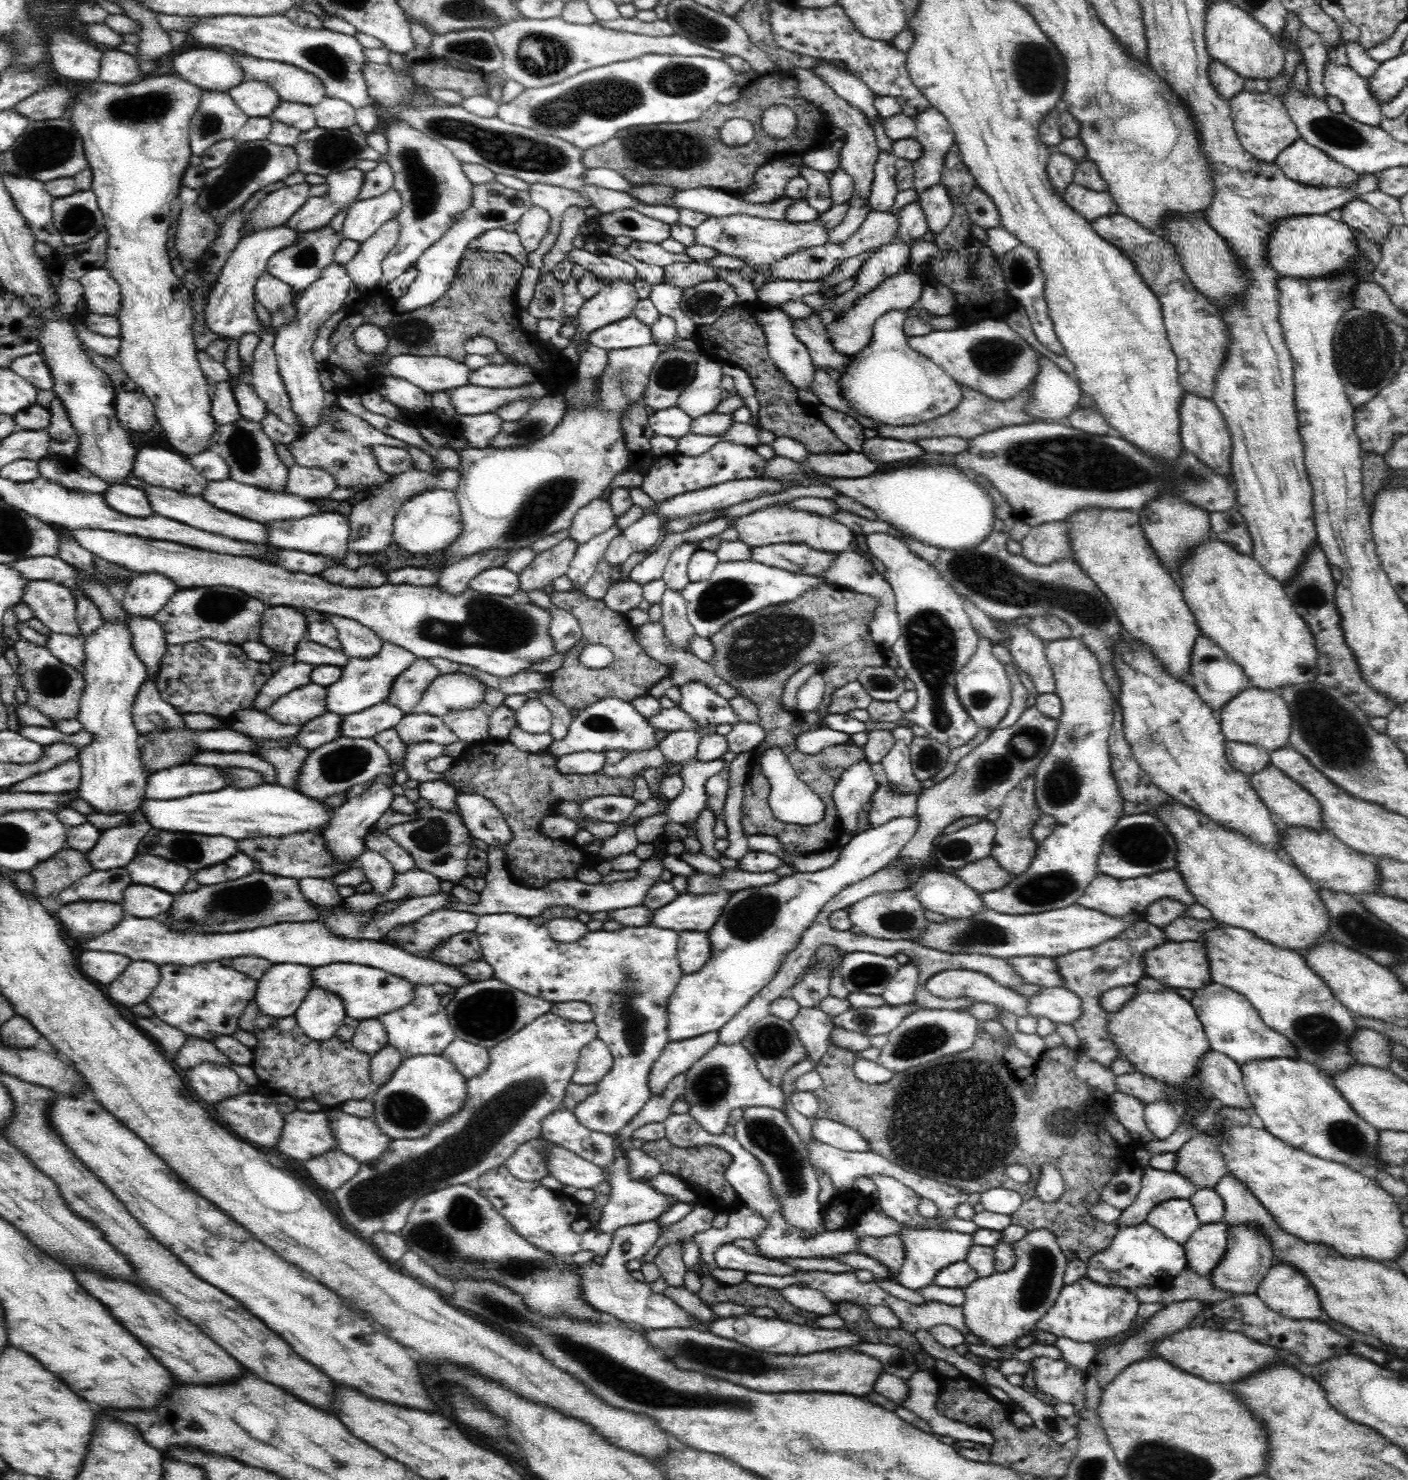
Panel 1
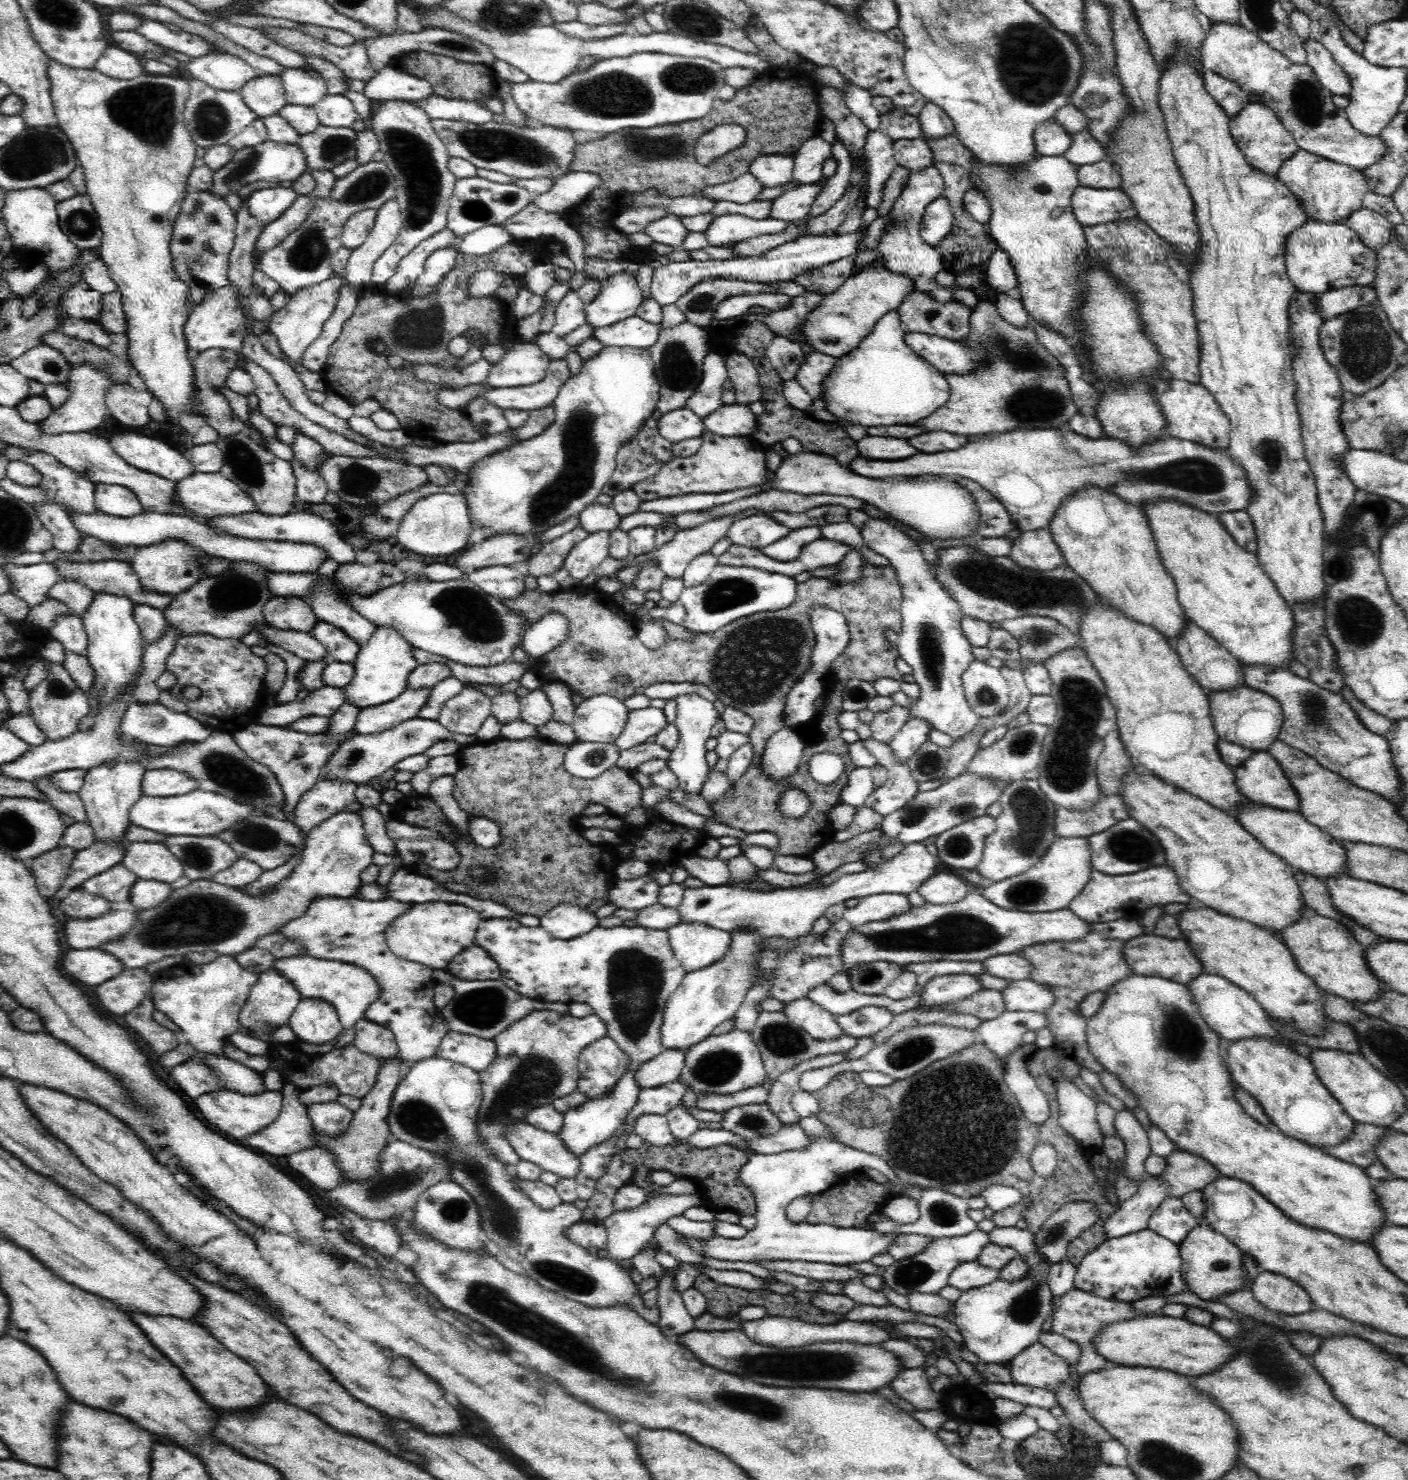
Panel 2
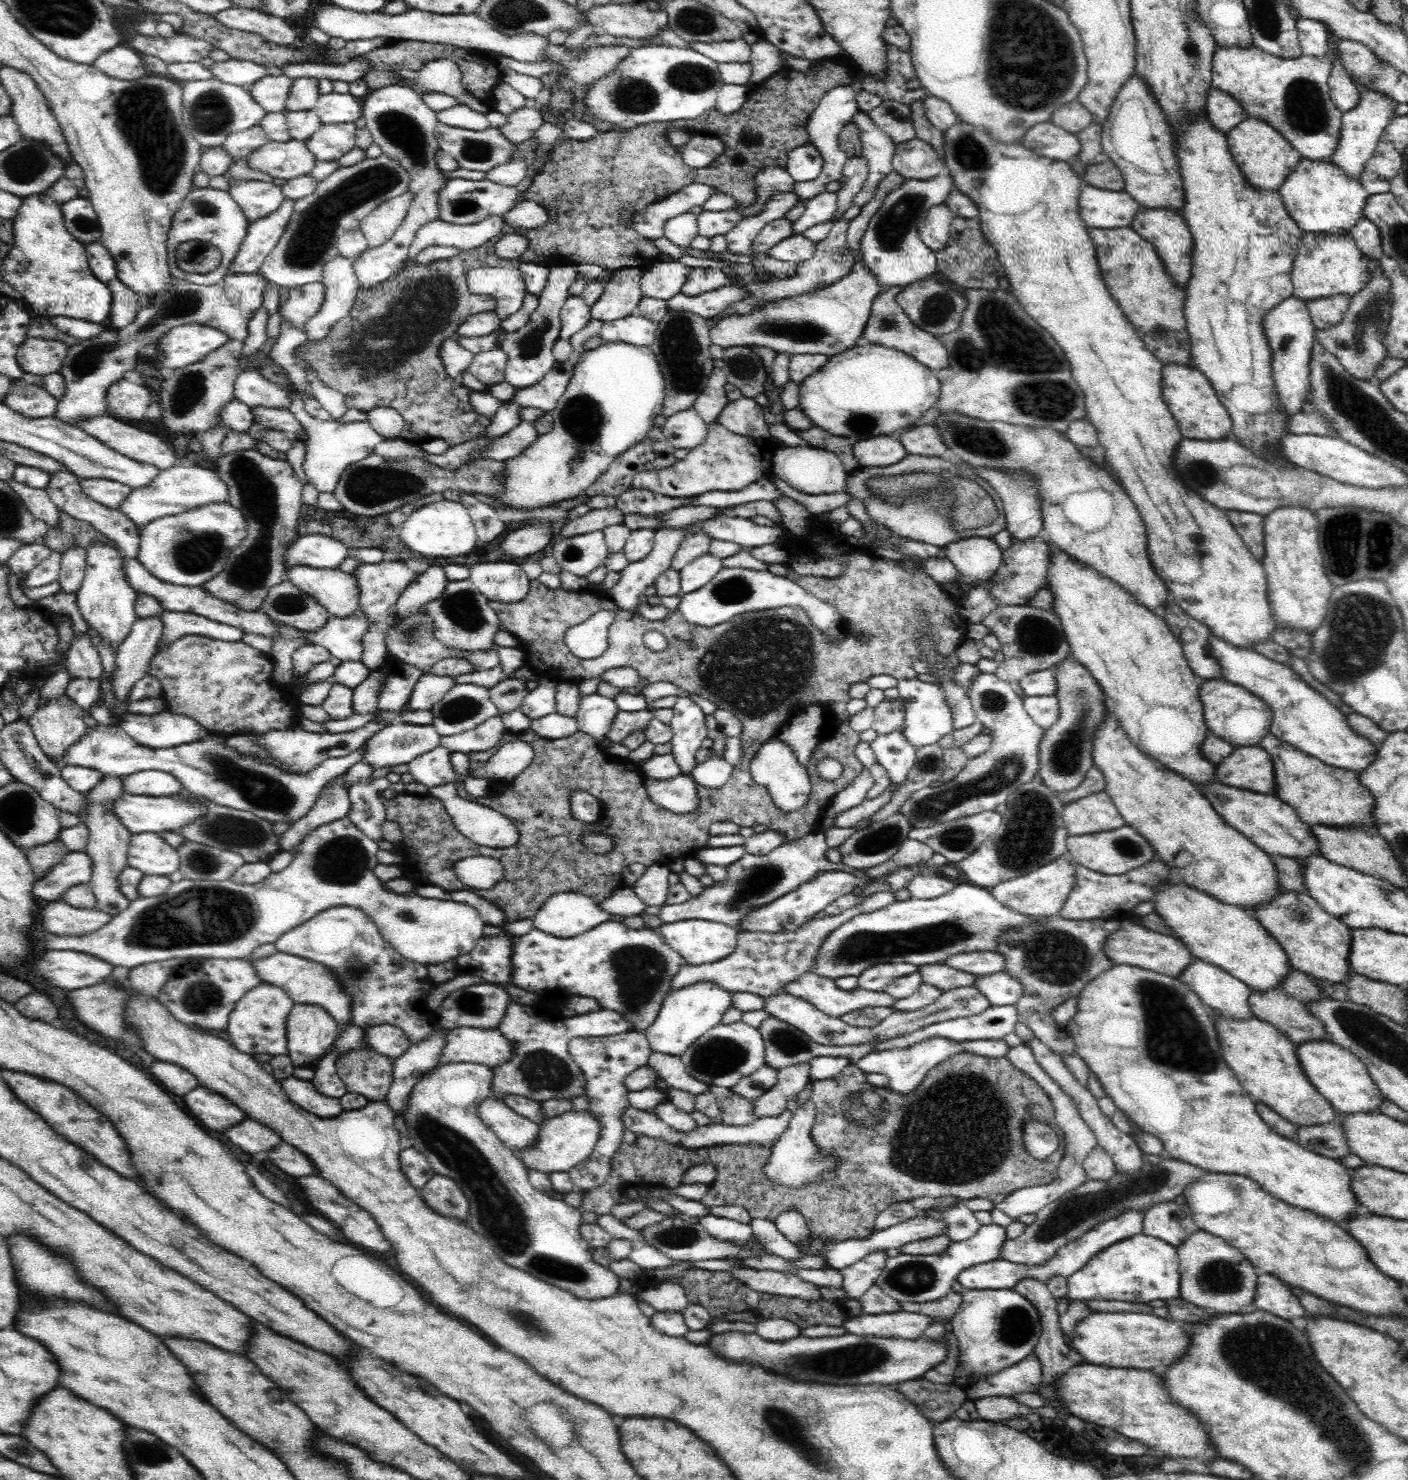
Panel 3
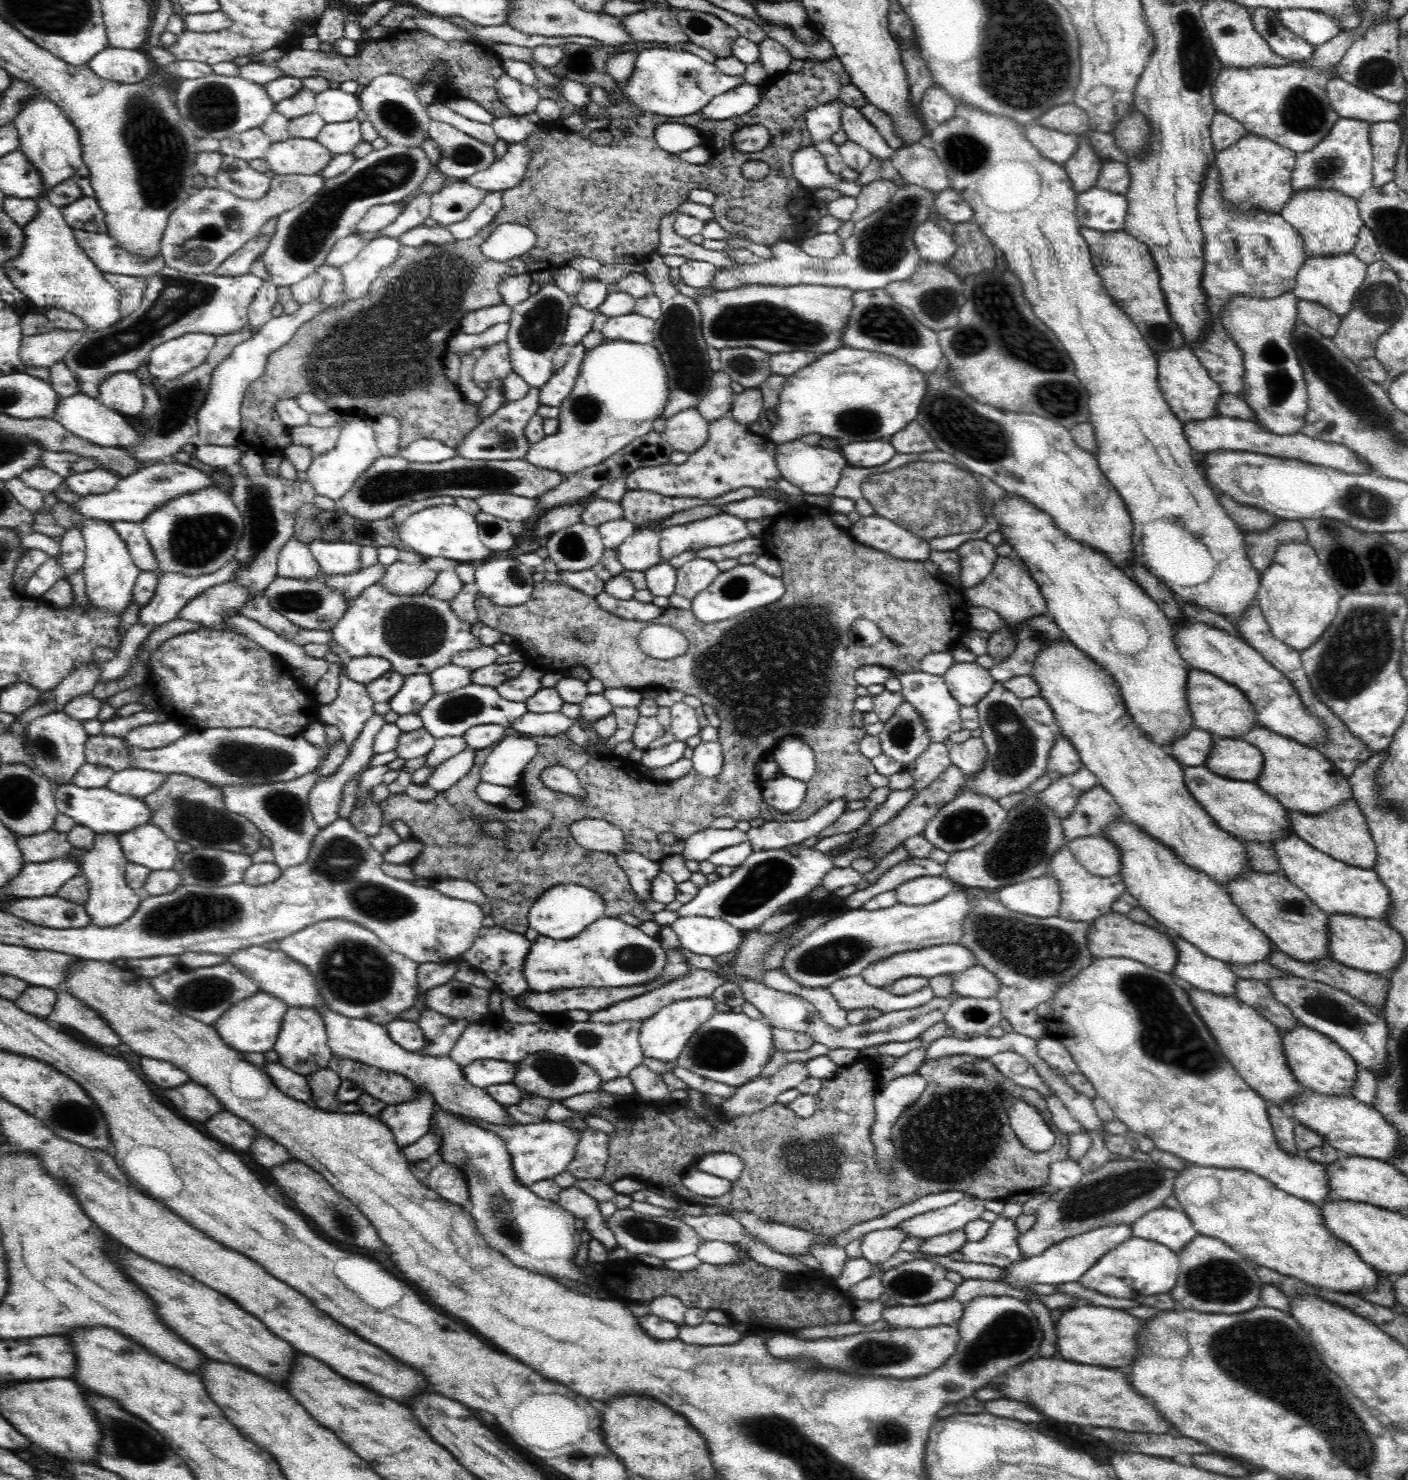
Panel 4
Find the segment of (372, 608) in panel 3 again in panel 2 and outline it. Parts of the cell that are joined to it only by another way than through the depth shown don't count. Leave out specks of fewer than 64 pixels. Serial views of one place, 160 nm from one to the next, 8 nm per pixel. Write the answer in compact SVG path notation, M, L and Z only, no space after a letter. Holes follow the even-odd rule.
M378 560L364 566L357 563L338 564L332 577L344 588L351 588L354 592L372 594L380 588L388 588L392 584L404 582L407 575L392 563Z

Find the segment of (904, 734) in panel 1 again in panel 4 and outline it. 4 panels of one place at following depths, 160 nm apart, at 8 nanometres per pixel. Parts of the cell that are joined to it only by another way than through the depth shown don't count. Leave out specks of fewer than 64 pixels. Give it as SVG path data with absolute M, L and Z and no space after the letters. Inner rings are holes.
M923 671L902 673L896 676L900 681L901 694L912 709L920 715L922 725L932 743L944 743L952 732L962 729L958 701L951 695L945 680L940 675L930 675Z

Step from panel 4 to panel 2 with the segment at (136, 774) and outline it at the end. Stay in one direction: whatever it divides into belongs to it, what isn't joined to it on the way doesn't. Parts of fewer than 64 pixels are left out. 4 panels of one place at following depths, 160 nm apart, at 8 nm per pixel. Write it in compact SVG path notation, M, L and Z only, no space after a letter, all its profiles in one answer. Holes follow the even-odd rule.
M154 768L144 773L141 791L146 796L168 798L188 794L199 788L199 782L187 772L175 768Z

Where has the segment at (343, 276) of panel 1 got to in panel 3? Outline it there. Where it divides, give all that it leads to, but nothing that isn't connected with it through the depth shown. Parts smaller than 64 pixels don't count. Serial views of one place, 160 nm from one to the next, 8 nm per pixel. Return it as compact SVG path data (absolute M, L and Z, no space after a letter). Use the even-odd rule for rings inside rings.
M310 283L290 289L289 297L279 309L282 322L306 334L306 324L320 310L324 297L324 283Z

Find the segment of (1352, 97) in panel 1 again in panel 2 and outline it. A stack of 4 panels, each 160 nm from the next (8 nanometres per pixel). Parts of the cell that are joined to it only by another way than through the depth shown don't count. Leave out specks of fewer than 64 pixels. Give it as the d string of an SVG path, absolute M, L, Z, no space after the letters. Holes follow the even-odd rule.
M1312 38L1305 44L1305 49L1308 55L1307 65L1312 68L1324 89L1332 93L1332 96L1349 98L1352 92L1351 80L1347 77L1347 72L1336 64L1328 50Z

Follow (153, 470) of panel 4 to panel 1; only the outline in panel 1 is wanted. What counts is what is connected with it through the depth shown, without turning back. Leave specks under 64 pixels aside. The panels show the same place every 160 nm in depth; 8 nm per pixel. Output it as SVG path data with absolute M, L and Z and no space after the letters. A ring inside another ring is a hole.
M224 480L224 482L209 481L202 496L204 500L207 500L212 506L220 510L264 524L300 520L307 516L316 516L324 512L323 508L320 508L314 500L304 498L303 496L290 494L285 491L270 491L257 488L235 482L234 480Z

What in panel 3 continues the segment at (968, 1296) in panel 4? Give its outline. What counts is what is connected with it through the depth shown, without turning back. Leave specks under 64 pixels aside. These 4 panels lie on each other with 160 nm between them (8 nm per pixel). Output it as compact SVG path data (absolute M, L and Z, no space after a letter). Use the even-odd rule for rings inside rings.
M952 1290L940 1300L920 1303L904 1301L900 1303L901 1311L914 1312L936 1320L941 1318L943 1325L946 1322L951 1322L952 1318L958 1313L960 1306L961 1294L955 1293Z

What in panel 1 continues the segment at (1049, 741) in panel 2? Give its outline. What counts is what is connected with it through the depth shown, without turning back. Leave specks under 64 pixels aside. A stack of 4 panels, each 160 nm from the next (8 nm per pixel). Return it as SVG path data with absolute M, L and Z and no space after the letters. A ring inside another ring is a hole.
M1074 637L1058 638L1045 644L1045 655L1055 678L1055 693L1061 698L1063 709L1059 716L1056 738L1048 754L1040 761L1035 774L1034 799L1040 814L1052 816L1058 827L1036 850L1036 857L1028 871L1014 876L1004 871L992 854L970 862L961 869L952 870L952 875L970 886L983 899L986 908L1005 915L1029 915L1066 908L1077 904L1099 872L1098 860L1104 838L1124 818L1124 797L1111 771L1109 734L1113 722L1112 693L1100 678L1098 661L1090 649Z

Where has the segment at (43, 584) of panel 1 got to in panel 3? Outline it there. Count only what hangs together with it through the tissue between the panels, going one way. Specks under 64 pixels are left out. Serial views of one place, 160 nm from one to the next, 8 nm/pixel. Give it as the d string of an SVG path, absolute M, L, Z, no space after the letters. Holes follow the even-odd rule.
M73 632L72 641L66 653L67 669L71 678L76 678L76 676L100 678L102 665L99 652L94 648L87 633Z

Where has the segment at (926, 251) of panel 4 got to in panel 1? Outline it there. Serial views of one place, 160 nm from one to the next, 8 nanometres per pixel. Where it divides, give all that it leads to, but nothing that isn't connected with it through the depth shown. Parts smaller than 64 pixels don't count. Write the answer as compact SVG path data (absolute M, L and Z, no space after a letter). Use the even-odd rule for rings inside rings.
M938 182L921 192L918 201L927 218L929 231L940 234L953 217L953 204L947 188Z

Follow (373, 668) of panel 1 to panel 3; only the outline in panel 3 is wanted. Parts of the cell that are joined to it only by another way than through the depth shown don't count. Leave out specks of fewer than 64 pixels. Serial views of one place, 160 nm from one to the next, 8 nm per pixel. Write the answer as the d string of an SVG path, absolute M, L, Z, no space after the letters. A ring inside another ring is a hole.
M429 566L426 572L416 576L394 604L392 618L404 620L418 611L428 600L440 597L448 582L442 566ZM386 656L384 666L376 669L380 673L378 686L379 710L400 710L408 700L414 684L418 682L423 672L412 664L406 664L399 659Z

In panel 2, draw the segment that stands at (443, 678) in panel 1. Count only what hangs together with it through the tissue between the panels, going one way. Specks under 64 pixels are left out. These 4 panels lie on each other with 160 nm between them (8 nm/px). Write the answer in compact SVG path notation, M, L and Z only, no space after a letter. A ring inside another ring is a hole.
M454 676L440 680L430 688L426 704L419 710L417 717L438 720L441 708L447 703L447 700L459 695L464 687L466 684Z

